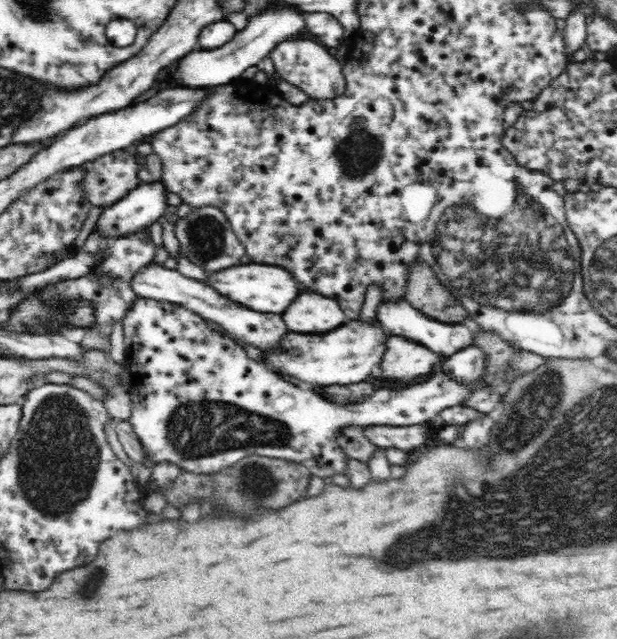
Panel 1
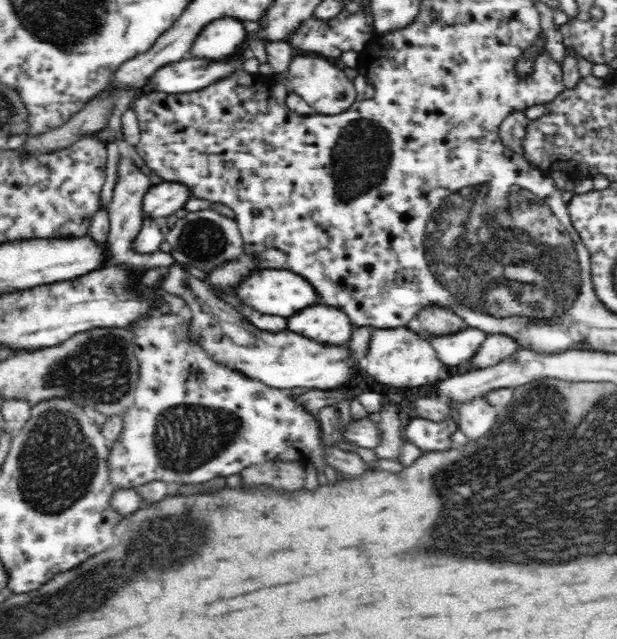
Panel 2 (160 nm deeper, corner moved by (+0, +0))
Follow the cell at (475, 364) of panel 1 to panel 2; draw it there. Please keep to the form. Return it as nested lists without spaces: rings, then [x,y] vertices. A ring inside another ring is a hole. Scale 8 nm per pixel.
[[[503,334],[486,335],[486,340],[477,351],[464,363],[470,370],[488,368],[512,356],[519,347],[509,336]]]

